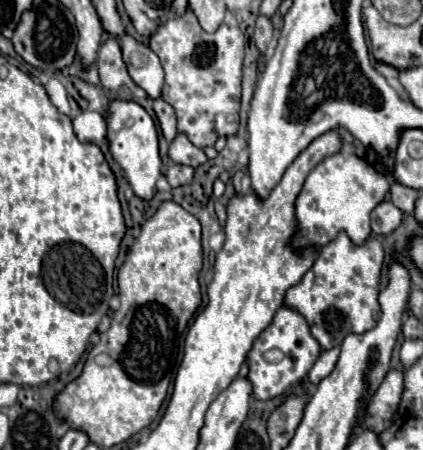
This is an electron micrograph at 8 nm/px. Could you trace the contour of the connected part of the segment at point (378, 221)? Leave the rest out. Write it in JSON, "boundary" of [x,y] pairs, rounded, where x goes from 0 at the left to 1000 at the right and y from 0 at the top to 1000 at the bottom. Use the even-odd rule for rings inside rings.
{"boundary":[[[903,447],[879,469],[879,513],[889,522],[917,522],[950,496],[950,469],[922,447]]]}

